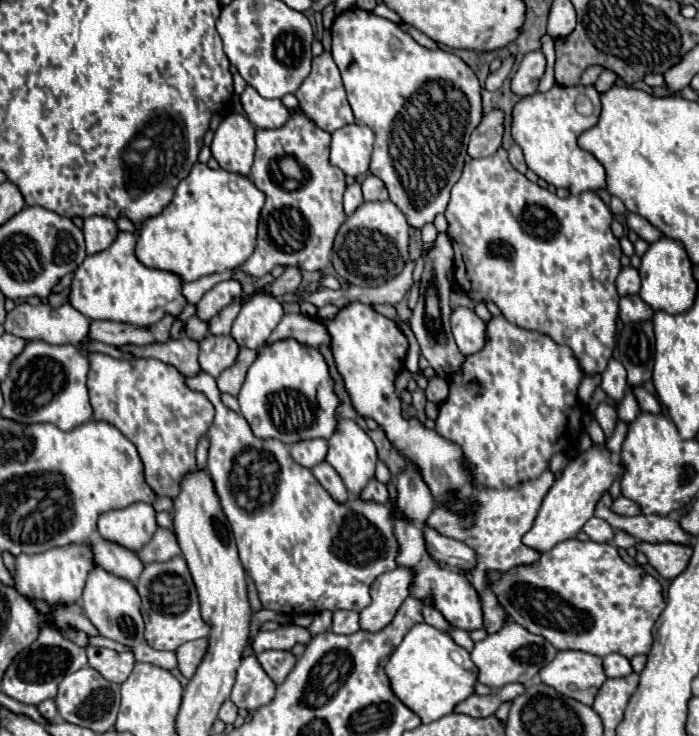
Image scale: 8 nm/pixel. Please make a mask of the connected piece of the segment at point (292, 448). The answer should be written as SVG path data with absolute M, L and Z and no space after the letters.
M314 438L314 440L300 440L296 444L288 446L288 452L292 456L294 462L298 462L304 468L314 468L316 464L324 462L328 446L326 440L322 438Z

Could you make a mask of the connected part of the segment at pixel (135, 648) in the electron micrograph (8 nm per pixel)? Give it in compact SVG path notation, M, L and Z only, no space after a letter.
M102 568L90 570L86 586L84 586L84 594L82 594L82 606L84 606L84 612L88 614L88 620L98 630L98 634L130 648L136 662L148 662L148 664L154 664L154 666L160 666L160 668L166 668L166 670L176 668L178 660L176 660L174 652L154 650L152 646L146 644L144 620L142 620L142 614L140 614L140 596L128 580L122 580L114 574L108 574Z

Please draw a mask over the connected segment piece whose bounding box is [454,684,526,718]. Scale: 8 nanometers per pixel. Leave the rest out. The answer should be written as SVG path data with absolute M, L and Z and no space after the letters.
M508 684L508 686L492 692L490 696L472 694L464 702L460 702L454 712L462 712L462 714L468 714L474 718L484 718L484 716L494 714L502 702L516 698L518 694L524 694L524 690L526 690L524 684Z

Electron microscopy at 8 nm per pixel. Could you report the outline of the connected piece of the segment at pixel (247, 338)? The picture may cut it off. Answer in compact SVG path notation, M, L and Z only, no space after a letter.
M266 294L252 296L242 304L242 310L232 326L232 338L240 348L258 350L264 346L270 332L284 316L282 304Z

